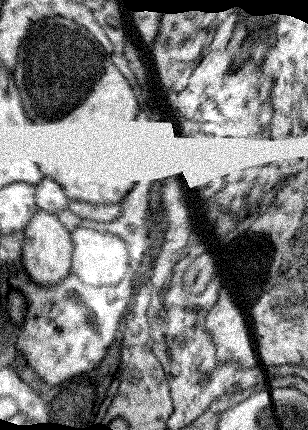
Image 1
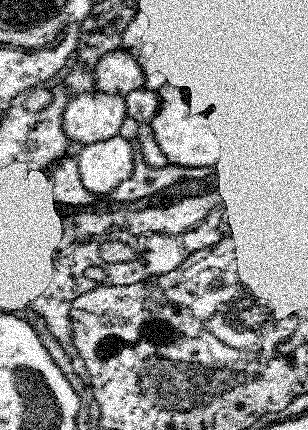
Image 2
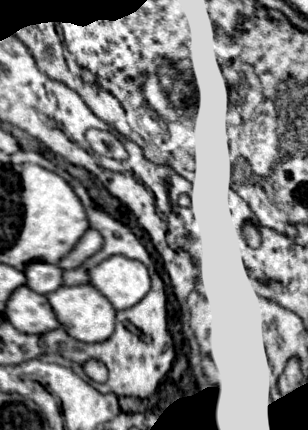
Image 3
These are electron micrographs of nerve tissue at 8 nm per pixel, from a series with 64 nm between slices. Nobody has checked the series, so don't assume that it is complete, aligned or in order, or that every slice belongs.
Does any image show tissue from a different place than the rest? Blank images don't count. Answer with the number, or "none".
none

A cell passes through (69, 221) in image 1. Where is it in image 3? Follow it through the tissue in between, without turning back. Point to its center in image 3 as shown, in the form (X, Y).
(76, 276)

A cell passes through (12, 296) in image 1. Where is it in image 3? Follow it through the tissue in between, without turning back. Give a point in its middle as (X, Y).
(97, 370)

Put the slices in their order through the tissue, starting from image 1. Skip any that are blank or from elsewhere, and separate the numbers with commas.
1, 2, 3

